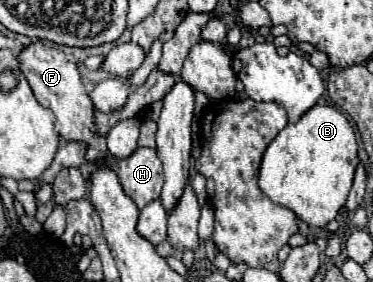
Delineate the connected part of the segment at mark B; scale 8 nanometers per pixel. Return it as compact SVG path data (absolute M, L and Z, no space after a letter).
M315 105L269 143L259 167L259 187L277 205L291 209L311 227L325 227L343 207L357 169L357 141L351 123L331 105Z

